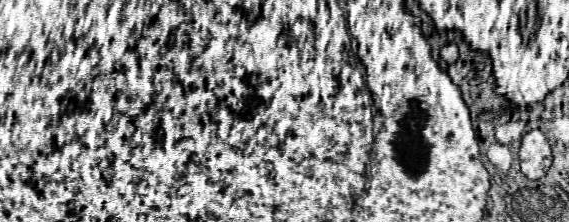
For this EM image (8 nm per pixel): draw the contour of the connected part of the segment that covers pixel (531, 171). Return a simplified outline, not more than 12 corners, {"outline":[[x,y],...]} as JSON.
{"outline":[[539,129],[523,137],[519,159],[527,179],[551,167],[547,137]]}

